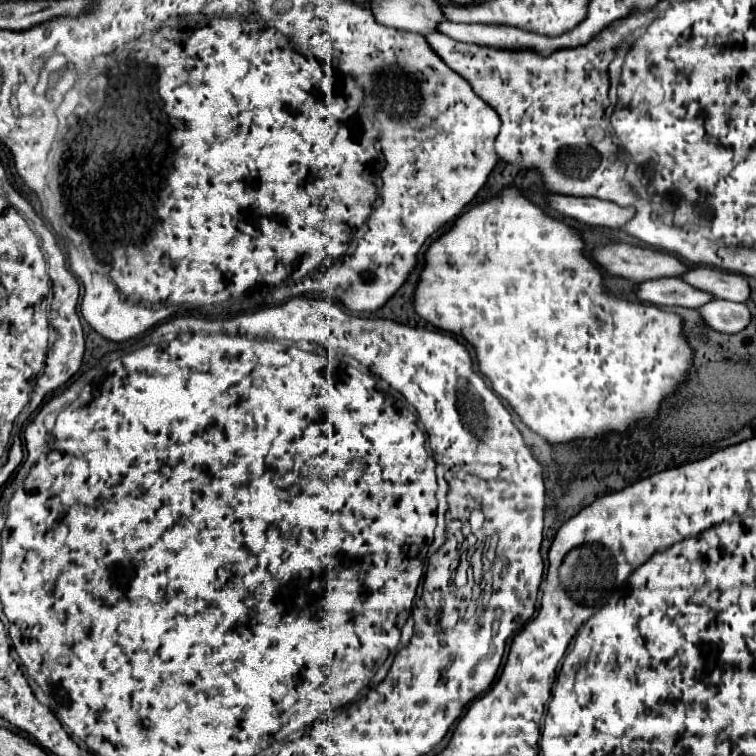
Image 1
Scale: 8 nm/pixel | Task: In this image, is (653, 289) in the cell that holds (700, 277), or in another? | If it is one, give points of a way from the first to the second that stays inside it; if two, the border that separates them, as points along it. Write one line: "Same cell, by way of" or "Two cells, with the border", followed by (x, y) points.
Two cells, with the border (681, 277), (684, 282), (695, 286), (697, 289), (710, 292), (710, 294), (715, 296), (715, 299)

